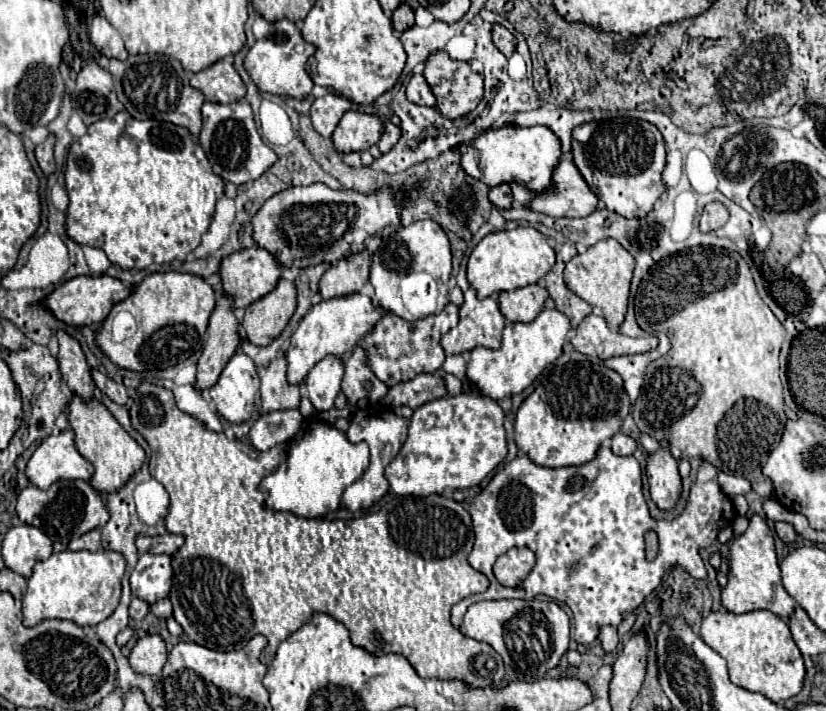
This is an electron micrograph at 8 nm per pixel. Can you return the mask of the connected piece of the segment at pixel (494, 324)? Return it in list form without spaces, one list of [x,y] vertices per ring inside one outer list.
[[[470,287],[464,293],[464,303],[460,307],[460,321],[442,337],[442,347],[446,355],[456,355],[472,351],[482,345],[488,349],[500,349],[504,331],[504,315],[492,297],[478,299],[476,291]]]

